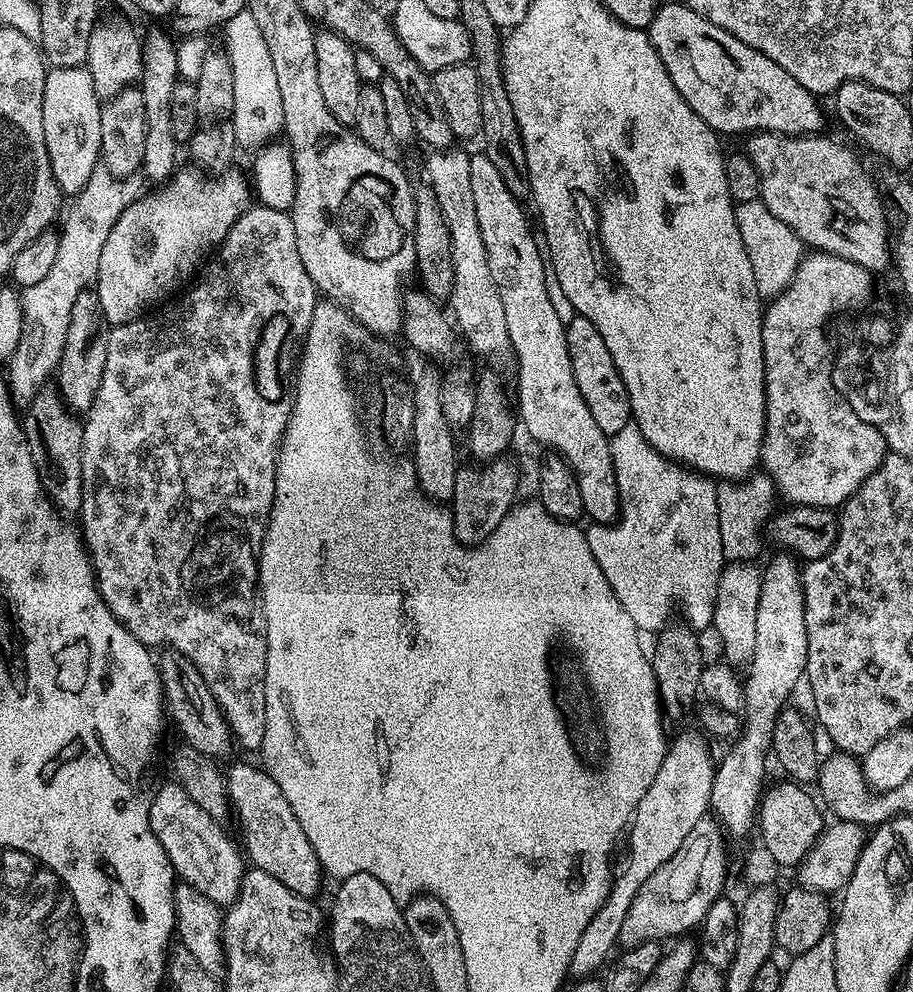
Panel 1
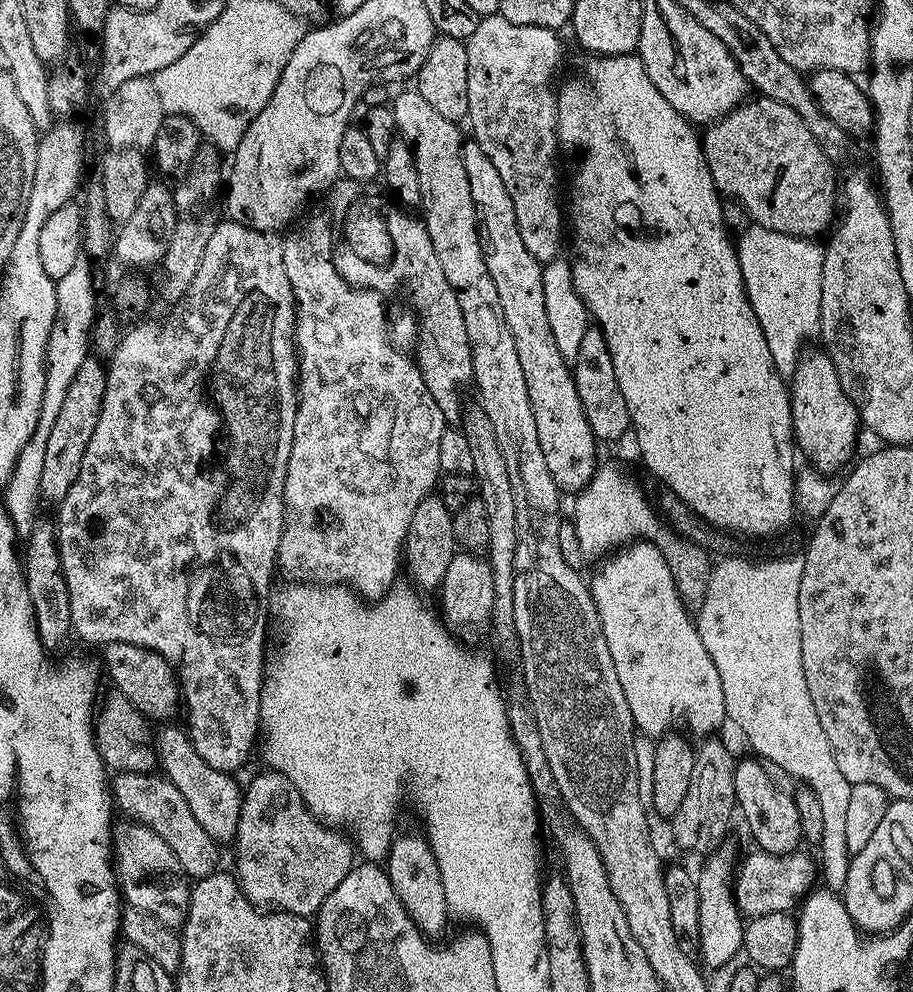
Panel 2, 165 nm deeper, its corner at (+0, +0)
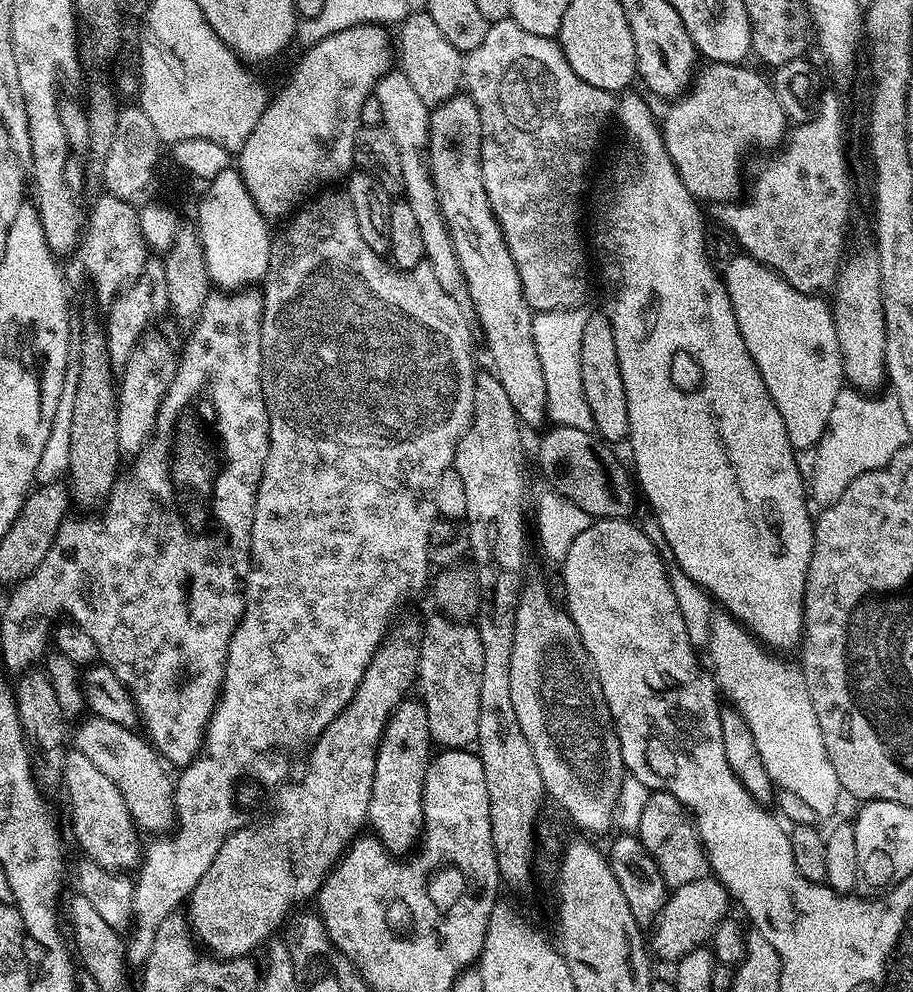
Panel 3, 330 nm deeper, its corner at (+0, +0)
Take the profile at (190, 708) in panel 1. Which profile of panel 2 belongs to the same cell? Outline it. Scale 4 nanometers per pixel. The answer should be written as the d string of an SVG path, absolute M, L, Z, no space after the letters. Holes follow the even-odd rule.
M110 642L99 649L104 659L103 671L112 679L111 687L122 693L137 710L151 721L168 722L173 719L176 708L181 707L180 682L170 665L154 650L146 650L142 646L134 646L126 642Z

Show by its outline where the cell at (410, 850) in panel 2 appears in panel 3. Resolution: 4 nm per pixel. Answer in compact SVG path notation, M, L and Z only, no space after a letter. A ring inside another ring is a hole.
M412 699L401 701L388 719L376 752L374 786L368 807L368 824L376 839L381 840L393 856L401 858L417 847L424 831L424 779L434 752L424 705L419 699Z

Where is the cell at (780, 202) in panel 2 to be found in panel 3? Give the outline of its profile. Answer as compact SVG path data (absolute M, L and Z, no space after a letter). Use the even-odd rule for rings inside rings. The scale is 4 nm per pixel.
M705 63L697 71L692 87L683 96L673 99L664 120L662 116L664 149L668 152L670 162L674 162L678 170L678 178L682 178L682 184L686 186L686 190L690 190L692 199L697 202L709 200L709 205L715 206L739 201L742 196L740 159L752 147L772 150L783 145L786 139L790 128L788 115L782 110L771 83L748 67L744 64Z

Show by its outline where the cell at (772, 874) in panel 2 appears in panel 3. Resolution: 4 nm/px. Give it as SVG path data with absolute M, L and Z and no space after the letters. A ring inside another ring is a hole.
M705 878L698 882L690 882L690 886L675 889L669 895L663 911L656 917L654 927L651 929L650 948L664 960L675 962L690 954L695 948L703 948L712 939L716 927L729 915L728 892L715 878Z

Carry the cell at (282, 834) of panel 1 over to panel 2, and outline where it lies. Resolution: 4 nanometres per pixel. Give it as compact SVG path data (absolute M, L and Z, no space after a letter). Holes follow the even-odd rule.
M172 722L165 723L154 732L159 771L165 780L169 780L175 786L178 794L186 798L190 814L198 818L198 826L202 826L202 830L206 830L206 834L210 834L210 838L215 840L217 845L231 845L236 839L240 821L241 785L236 785L229 773L211 768L198 754L198 750L194 750L187 731L183 727L175 728L174 725Z

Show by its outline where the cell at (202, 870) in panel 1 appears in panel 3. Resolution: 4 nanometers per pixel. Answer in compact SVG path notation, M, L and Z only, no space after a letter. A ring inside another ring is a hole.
M89 715L75 725L74 740L75 736L75 751L86 754L86 758L90 758L90 762L94 762L94 766L98 766L114 786L118 786L137 829L164 834L175 825L174 780L171 775L168 777L169 765L161 760L160 753L139 731L101 716Z

